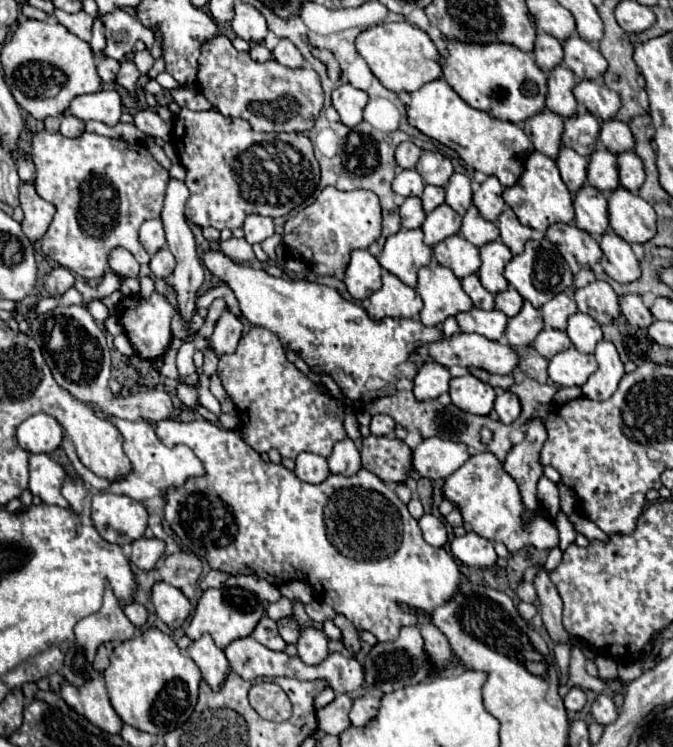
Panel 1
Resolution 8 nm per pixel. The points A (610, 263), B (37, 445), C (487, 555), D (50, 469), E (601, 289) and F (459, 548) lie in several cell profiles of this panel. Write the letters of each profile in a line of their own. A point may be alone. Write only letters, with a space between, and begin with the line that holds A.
A
B
C F
D
E

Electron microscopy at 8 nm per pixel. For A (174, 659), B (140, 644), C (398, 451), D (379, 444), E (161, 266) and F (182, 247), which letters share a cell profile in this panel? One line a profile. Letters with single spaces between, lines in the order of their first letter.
A B
C D
E
F

